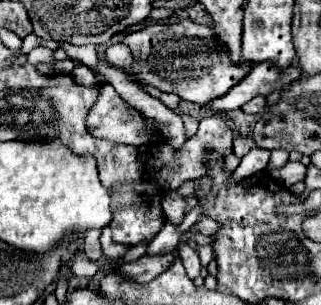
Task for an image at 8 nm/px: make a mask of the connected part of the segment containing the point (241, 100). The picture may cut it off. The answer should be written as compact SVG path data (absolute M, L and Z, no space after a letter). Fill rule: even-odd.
M253 65L251 73L241 83L237 83L227 95L211 101L209 107L215 113L241 109L253 97L257 97L257 95L265 97L275 89L287 87L289 83L297 81L299 77L301 77L301 69L297 69L297 65L289 65L287 71L273 69L273 65Z

